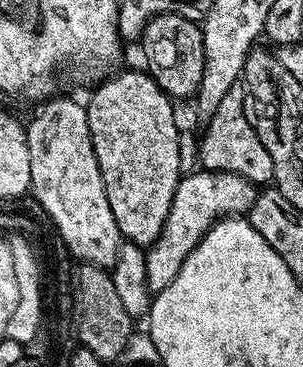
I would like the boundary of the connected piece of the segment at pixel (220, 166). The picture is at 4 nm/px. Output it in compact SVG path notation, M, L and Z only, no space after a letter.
M237 82L233 88L226 90L226 98L222 98L218 110L207 117L206 124L208 129L200 140L200 160L207 171L238 174L257 186L267 185L273 179L270 154L266 154L266 146L262 146L256 133L256 125L250 119L243 83Z

